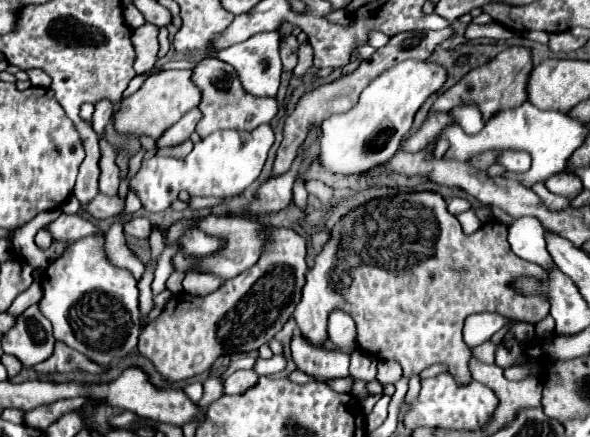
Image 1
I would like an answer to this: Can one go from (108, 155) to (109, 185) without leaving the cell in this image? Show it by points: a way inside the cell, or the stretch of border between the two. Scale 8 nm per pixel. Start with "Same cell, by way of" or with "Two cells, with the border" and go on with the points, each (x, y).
Same cell, by way of (108, 170)

